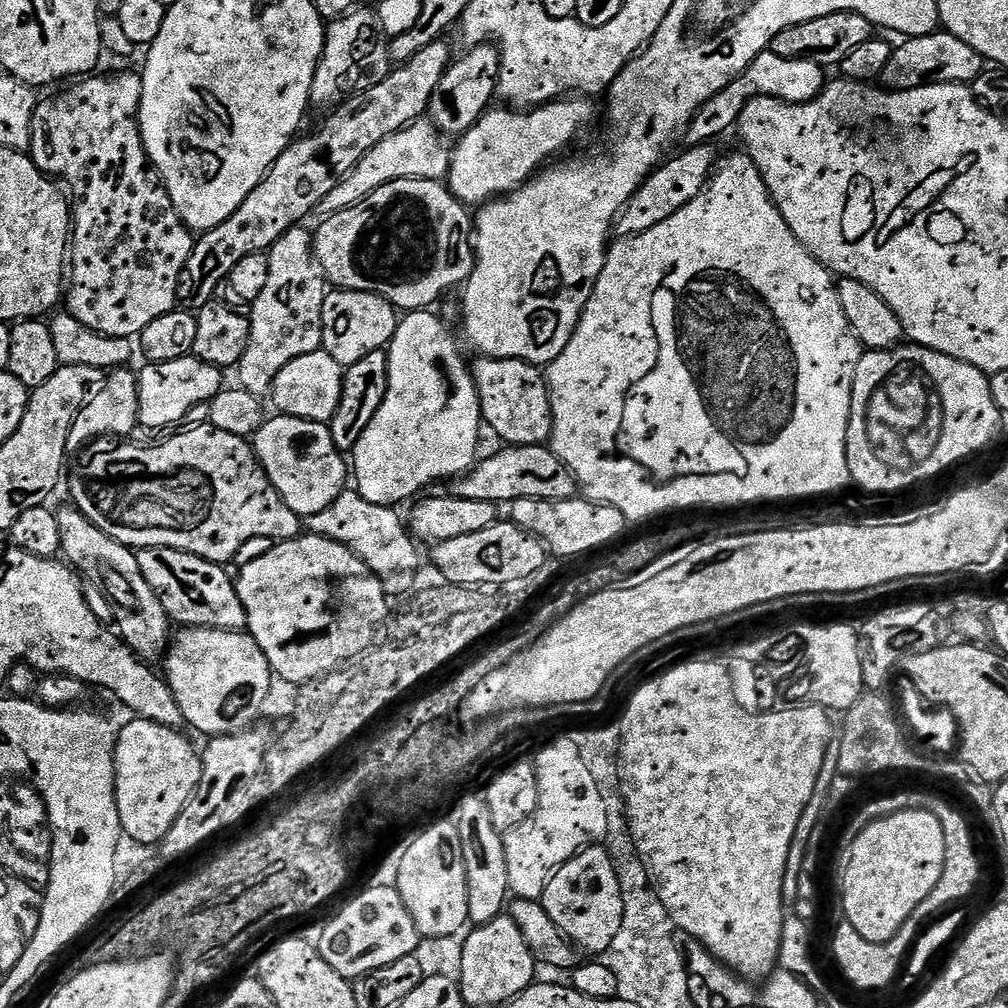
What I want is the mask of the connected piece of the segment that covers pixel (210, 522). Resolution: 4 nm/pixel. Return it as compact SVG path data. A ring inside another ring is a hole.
M210 423L197 424L187 429L189 432L180 432L177 436L172 436L169 440L164 440L161 444L156 444L153 448L143 448L140 444L128 444L132 442L124 442L117 452L100 452L93 458L92 464L84 464L81 468L76 468L72 472L72 477L67 477L66 488L72 491L71 503L79 508L80 513L90 522L94 522L94 526L98 526L98 530L102 530L106 534L110 534L110 538L114 538L118 542L122 542L128 548L139 550L141 548L173 548L174 550L182 550L189 552L195 556L200 556L203 560L209 560L221 566L227 565L227 560L232 560L251 540L268 540L267 542L279 542L282 540L295 540L302 532L302 517L294 510L290 510L290 506L286 506L286 502L278 494L278 490L270 482L270 478L266 474L266 470L260 465L253 445L249 443L245 437L235 436L227 433L225 430L216 429Z

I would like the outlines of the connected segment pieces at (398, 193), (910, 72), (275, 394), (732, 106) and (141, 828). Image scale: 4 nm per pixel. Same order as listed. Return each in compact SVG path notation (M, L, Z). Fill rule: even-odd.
M395 180L354 206L319 221L320 229L314 232L316 262L327 283L337 289L373 292L405 313L428 310L439 296L446 295L451 288L459 289L476 265L474 220L468 212L441 181Z
M937 30L925 36L910 36L896 44L890 54L890 62L886 62L886 70L882 70L879 83L893 92L914 90L927 84L967 84L971 85L986 71L984 57L974 50L974 46L966 46L962 38L954 38L954 34Z
M326 351L311 352L302 354L302 358L294 358L294 362L286 362L286 366L278 370L278 378L274 378L272 383L270 401L277 413L328 424L338 410L343 385L344 368Z
M766 51L758 54L748 69L734 82L730 82L710 102L706 102L698 110L698 114L690 122L686 133L689 145L707 144L715 141L715 136L737 127L742 110L755 96L769 96L775 100L785 100L791 104L805 104L813 100L823 90L826 80L825 69L809 60L787 60L778 54Z
M132 718L116 737L116 801L120 831L136 844L159 845L202 778L202 756L183 731Z

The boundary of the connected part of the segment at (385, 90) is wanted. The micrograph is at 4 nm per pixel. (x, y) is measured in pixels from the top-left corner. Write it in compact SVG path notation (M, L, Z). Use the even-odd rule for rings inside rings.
M441 38L430 42L430 46L418 50L414 58L393 67L382 82L345 99L313 136L293 140L278 162L270 166L262 182L250 190L250 198L246 198L226 222L214 226L214 230L203 233L193 243L186 275L180 282L179 303L191 310L213 303L216 287L227 281L230 270L234 270L246 254L267 253L282 234L304 222L311 212L315 213L322 198L345 180L350 170L354 170L382 138L390 138L390 134L407 124L417 123L427 113L430 98L454 59L454 51L446 41Z

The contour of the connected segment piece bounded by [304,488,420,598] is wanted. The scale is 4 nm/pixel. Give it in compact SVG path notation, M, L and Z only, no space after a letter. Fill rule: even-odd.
M348 488L325 510L305 517L304 526L311 535L328 537L346 545L379 578L384 592L396 598L413 588L420 570L417 543L397 512L395 507L368 502L355 489Z

